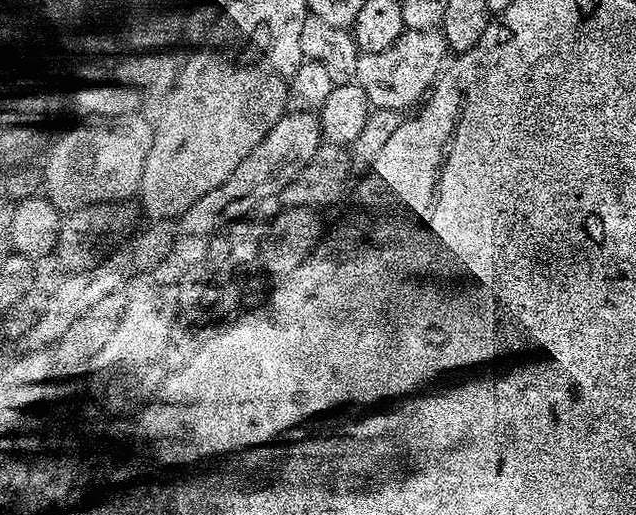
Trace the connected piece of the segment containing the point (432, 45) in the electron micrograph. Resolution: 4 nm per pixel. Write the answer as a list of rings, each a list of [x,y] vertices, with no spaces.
[[[406,29],[403,35],[399,35],[399,39],[395,39],[395,43],[391,43],[391,47],[387,47],[387,51],[361,53],[357,59],[355,80],[358,85],[363,87],[363,91],[367,91],[367,99],[373,109],[406,111],[405,109],[411,108],[410,110],[412,110],[436,85],[438,77],[441,76],[441,70],[447,64],[450,53],[449,44],[445,41],[445,35],[440,29],[428,29],[427,31]]]

